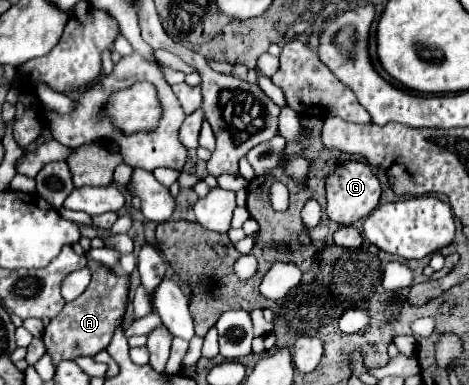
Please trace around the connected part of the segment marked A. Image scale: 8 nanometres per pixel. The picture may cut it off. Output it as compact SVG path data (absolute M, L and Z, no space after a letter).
M89 259L89 267L93 271L93 279L91 279L89 287L75 301L67 303L63 307L63 311L55 319L51 319L51 323L45 327L43 343L47 347L47 353L53 359L55 367L65 359L77 359L83 355L97 355L99 351L107 349L107 345L113 337L113 331L125 313L127 279L117 277L111 271L105 271L93 259Z

